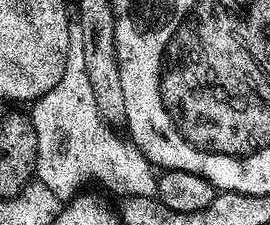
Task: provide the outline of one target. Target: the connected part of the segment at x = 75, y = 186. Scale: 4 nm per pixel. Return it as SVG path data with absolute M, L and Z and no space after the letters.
M79 20L68 23L68 51L66 52L66 68L62 72L62 80L50 88L41 98L30 106L30 117L34 124L34 132L38 136L38 152L36 153L35 177L54 196L58 196L61 204L67 204L81 193L80 178L101 178L105 186L124 198L155 198L157 167L127 137L115 134L113 123L108 122L95 103L94 88L90 84L90 72L86 72L86 52L82 44L82 24Z

